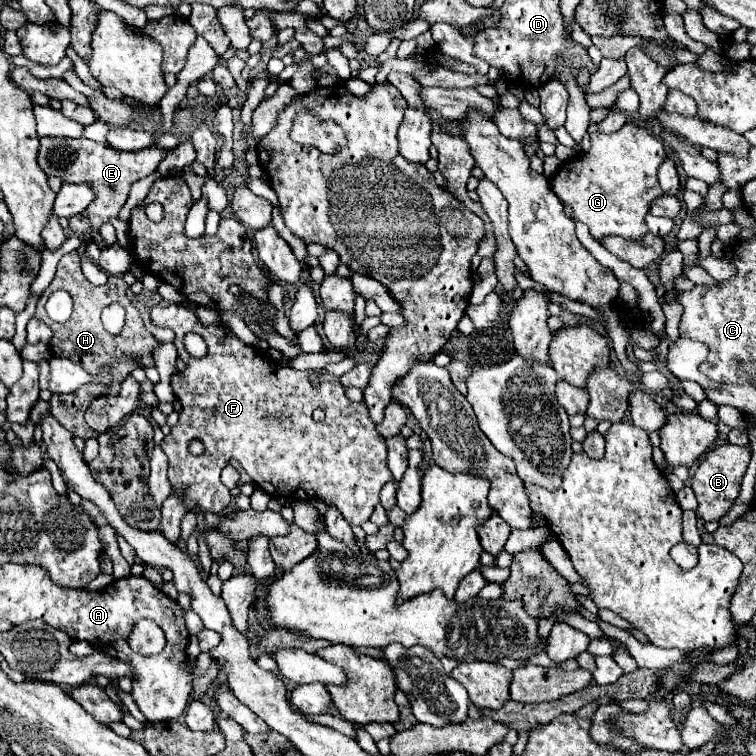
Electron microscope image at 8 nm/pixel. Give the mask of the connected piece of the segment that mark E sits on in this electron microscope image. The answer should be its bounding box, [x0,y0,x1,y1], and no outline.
[37,138,171,238]

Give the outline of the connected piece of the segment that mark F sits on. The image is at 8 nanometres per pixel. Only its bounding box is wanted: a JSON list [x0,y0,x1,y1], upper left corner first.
[151,304,393,526]

